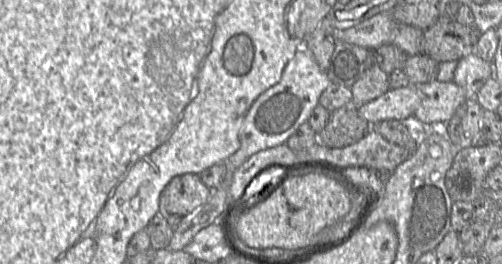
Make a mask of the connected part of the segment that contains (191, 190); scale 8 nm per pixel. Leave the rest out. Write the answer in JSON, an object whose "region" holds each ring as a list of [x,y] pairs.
{"region":[[[199,174],[175,176],[160,194],[158,213],[175,228],[187,215],[207,201],[210,191]]]}

